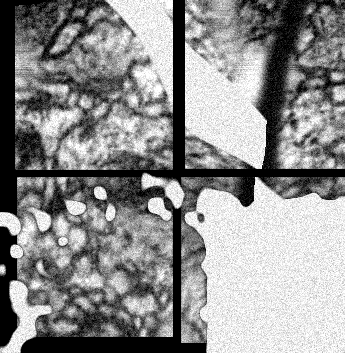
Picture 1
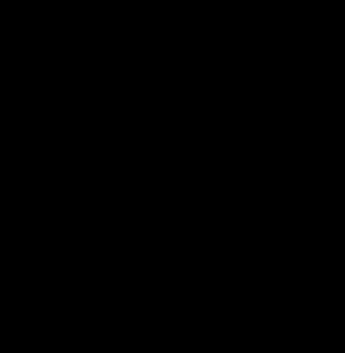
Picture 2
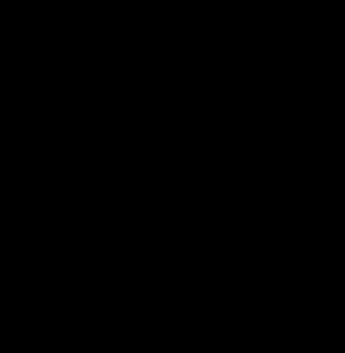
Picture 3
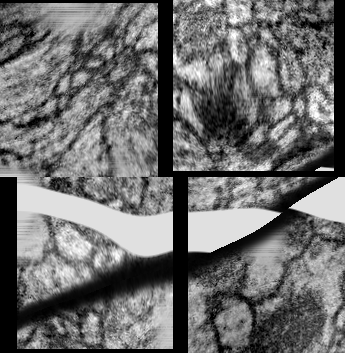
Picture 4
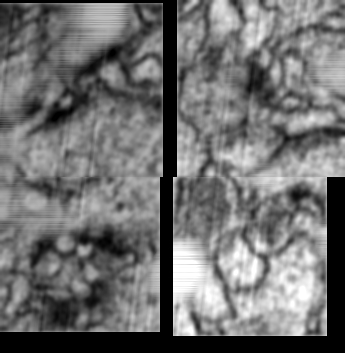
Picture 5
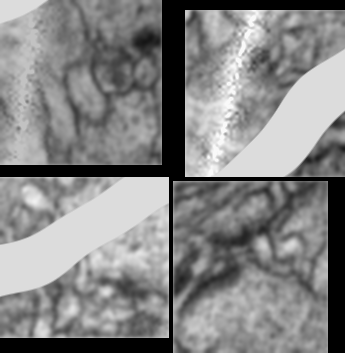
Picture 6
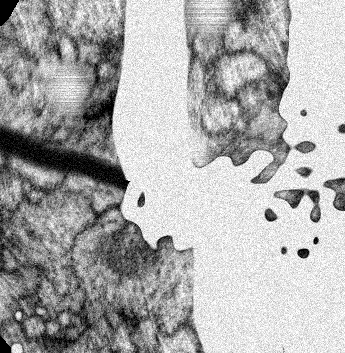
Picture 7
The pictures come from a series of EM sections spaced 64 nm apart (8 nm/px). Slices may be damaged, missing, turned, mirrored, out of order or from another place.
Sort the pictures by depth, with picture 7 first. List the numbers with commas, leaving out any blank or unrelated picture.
7, 1, 6, 5, 4

